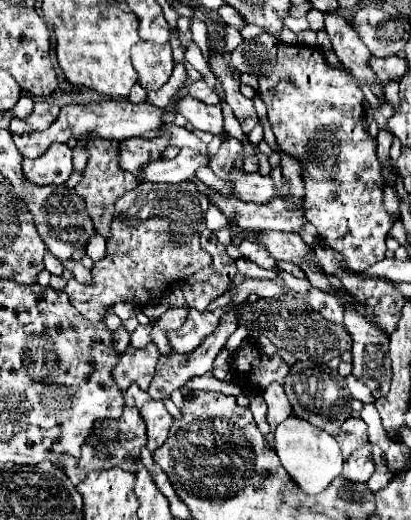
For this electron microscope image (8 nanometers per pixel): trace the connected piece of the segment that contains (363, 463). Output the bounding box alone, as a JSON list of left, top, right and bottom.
[343,445,375,483]

